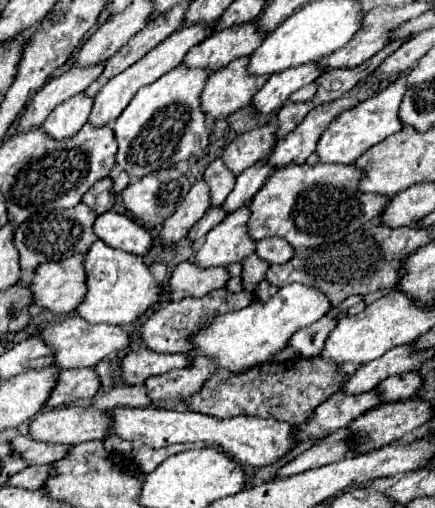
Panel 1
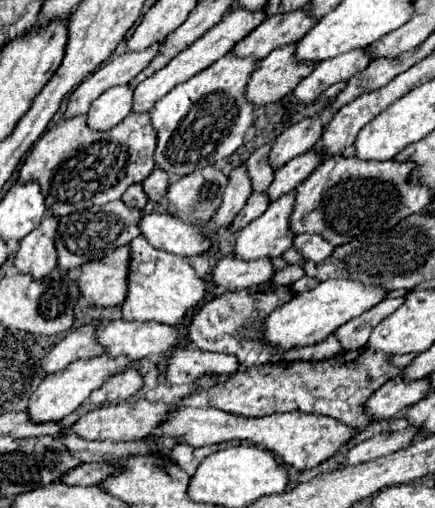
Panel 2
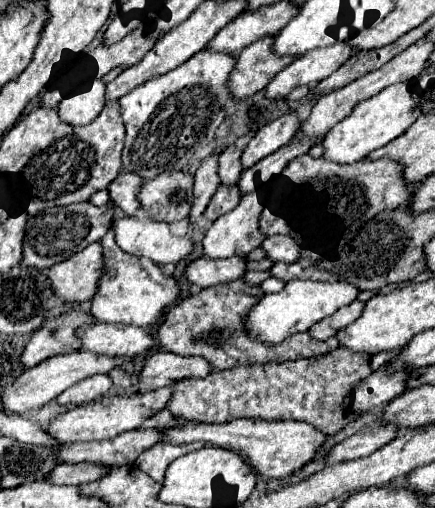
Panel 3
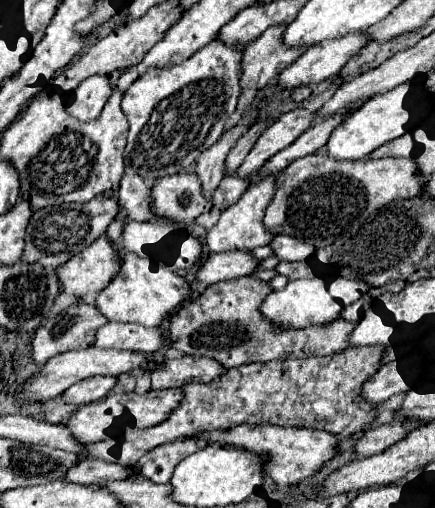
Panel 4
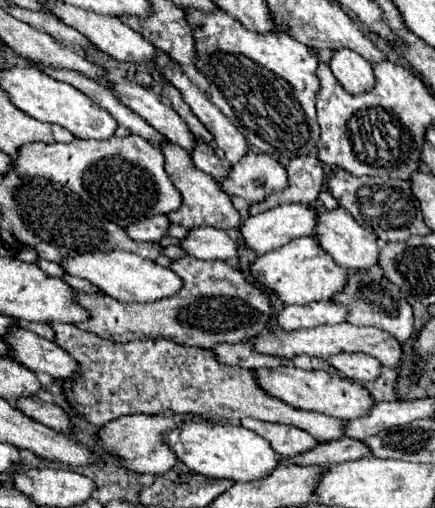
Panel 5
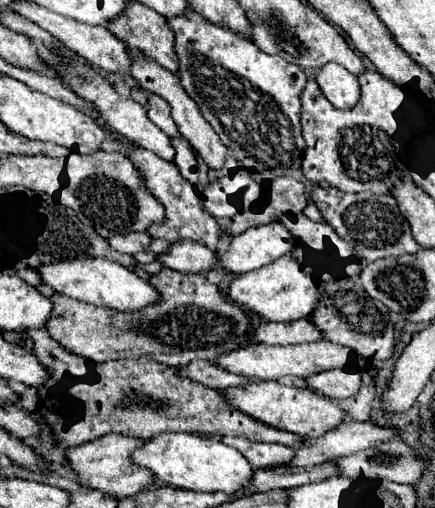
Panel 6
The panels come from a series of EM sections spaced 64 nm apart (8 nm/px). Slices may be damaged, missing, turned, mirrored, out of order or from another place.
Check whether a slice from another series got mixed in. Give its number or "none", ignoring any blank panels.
none

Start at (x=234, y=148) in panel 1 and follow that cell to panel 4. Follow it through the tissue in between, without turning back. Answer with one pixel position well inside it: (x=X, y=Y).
(x=289, y=126)

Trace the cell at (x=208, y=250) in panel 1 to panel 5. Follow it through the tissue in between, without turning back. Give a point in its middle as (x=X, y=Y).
(x=204, y=204)

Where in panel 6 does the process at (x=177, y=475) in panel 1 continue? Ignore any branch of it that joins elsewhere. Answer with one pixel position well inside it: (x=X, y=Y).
(x=184, y=461)

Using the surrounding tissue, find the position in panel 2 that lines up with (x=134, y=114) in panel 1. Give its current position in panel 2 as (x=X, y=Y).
(x=169, y=112)

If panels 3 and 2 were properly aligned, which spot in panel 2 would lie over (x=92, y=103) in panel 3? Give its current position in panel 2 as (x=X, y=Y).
(x=127, y=101)

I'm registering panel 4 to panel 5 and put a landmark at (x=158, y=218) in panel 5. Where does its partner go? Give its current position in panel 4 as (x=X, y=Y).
(x=290, y=236)

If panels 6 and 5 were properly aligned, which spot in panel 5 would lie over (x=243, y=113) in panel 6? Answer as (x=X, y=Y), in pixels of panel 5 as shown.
(x=253, y=96)

